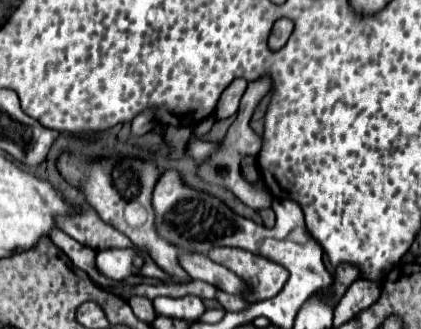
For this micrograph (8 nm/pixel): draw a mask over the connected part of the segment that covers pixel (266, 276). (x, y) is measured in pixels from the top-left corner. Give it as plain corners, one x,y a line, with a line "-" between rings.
213,247
210,251
210,259
235,271
249,283
251,293
245,297
249,303
275,297
289,279
289,271
285,267
251,251
237,247

